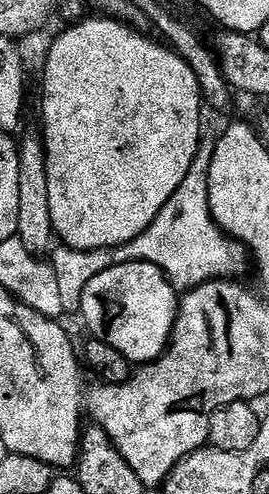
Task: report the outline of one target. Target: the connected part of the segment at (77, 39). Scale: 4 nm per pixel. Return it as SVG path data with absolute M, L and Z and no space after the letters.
M98 16L76 21L55 43L47 54L47 63L43 66L43 147L47 150L47 175L49 176L49 216L53 216L55 237L60 243L74 250L113 250L125 246L153 224L153 220L165 208L165 204L181 188L181 180L189 176L189 168L199 151L203 134L203 112L205 103L199 90L197 76L179 54L170 45L154 42L146 38L134 26L128 26L117 18Z

